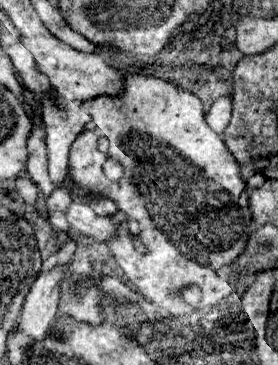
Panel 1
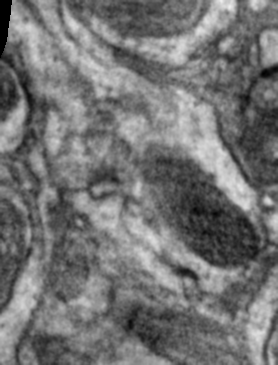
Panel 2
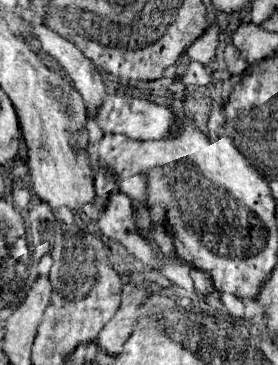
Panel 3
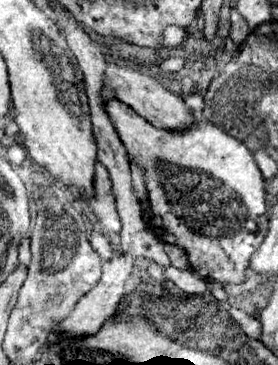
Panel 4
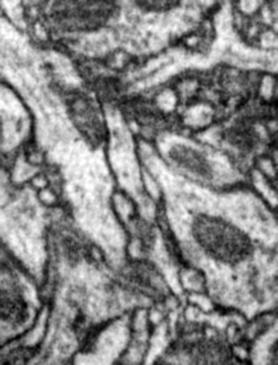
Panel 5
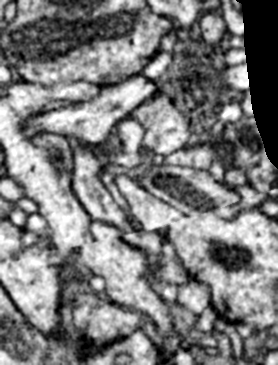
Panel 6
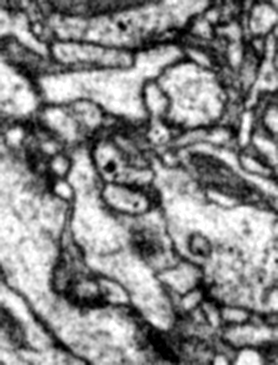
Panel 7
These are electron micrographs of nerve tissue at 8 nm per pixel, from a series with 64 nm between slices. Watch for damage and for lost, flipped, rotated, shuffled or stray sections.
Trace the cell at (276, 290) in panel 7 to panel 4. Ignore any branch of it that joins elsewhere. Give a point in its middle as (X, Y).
(205, 198)

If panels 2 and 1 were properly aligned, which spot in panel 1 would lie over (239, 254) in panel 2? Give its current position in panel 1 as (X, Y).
(231, 239)

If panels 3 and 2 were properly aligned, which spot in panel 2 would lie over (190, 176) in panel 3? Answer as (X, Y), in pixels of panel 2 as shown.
(184, 180)

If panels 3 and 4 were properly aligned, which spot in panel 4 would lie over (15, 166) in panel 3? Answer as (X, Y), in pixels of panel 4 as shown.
(7, 128)

